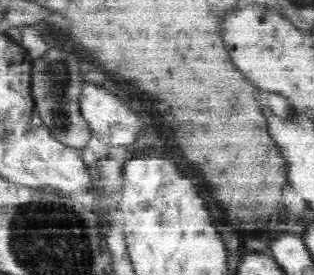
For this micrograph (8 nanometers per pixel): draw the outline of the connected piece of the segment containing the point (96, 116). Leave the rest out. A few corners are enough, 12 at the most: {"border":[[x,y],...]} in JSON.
{"border":[[94,84],[77,99],[90,136],[125,147],[140,119],[120,97]]}

